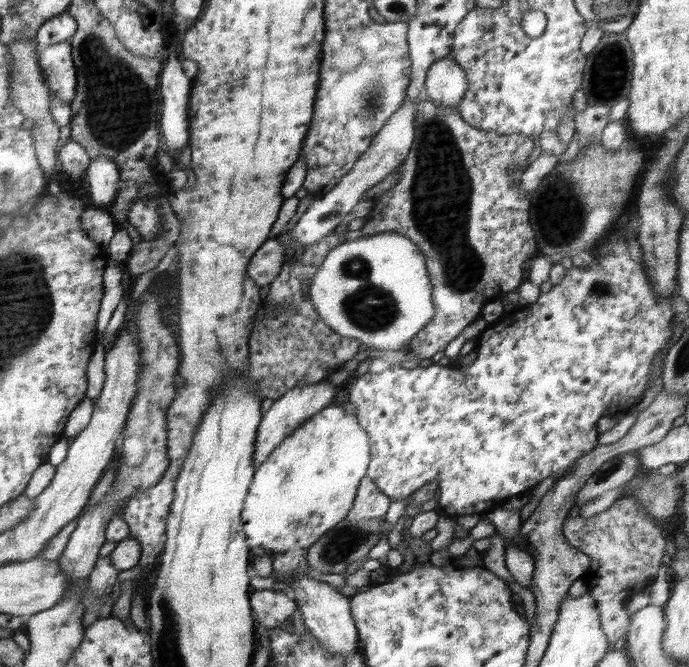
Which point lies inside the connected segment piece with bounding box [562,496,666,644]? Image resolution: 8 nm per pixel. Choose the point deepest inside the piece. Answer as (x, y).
(625, 546)

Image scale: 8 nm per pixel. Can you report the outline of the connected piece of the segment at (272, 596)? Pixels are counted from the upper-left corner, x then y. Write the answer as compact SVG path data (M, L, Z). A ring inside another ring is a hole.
M276 590L253 591L251 605L256 622L268 629L279 628L297 609L296 601Z

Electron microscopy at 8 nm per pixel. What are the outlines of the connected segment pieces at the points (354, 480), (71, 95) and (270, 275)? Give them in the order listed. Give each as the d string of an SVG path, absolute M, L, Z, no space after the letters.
M328 406L328 409L320 410L314 417L306 421L302 426L299 426L290 434L281 444L273 451L266 462L263 462L255 472L255 477L252 478L250 492L247 493L244 499L244 506L242 509L242 528L248 538L248 544L255 547L262 547L266 554L274 556L275 554L295 550L307 552L316 541L324 537L331 529L336 528L340 522L343 522L348 513L351 512L352 506L355 504L356 493L359 491L360 482L366 477L367 468L371 459L370 447L368 442L368 433L364 428L360 428L356 416L346 414L343 406Z
M70 40L49 46L42 57L42 66L48 73L48 86L59 94L60 100L74 100L78 88L78 71L71 55Z
M276 238L270 239L260 246L255 256L251 258L247 270L248 276L260 287L270 284L281 271L284 259L283 246Z

